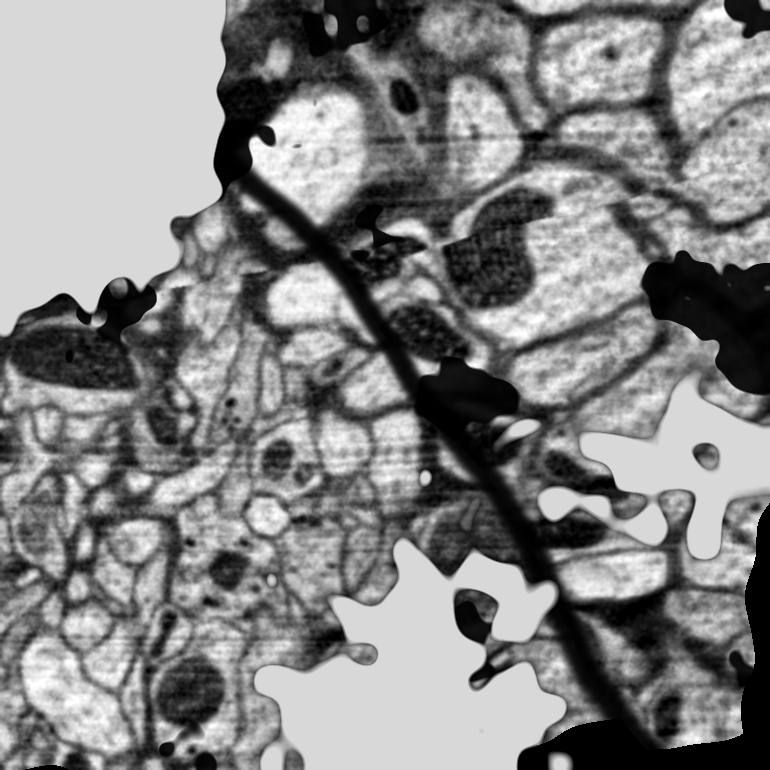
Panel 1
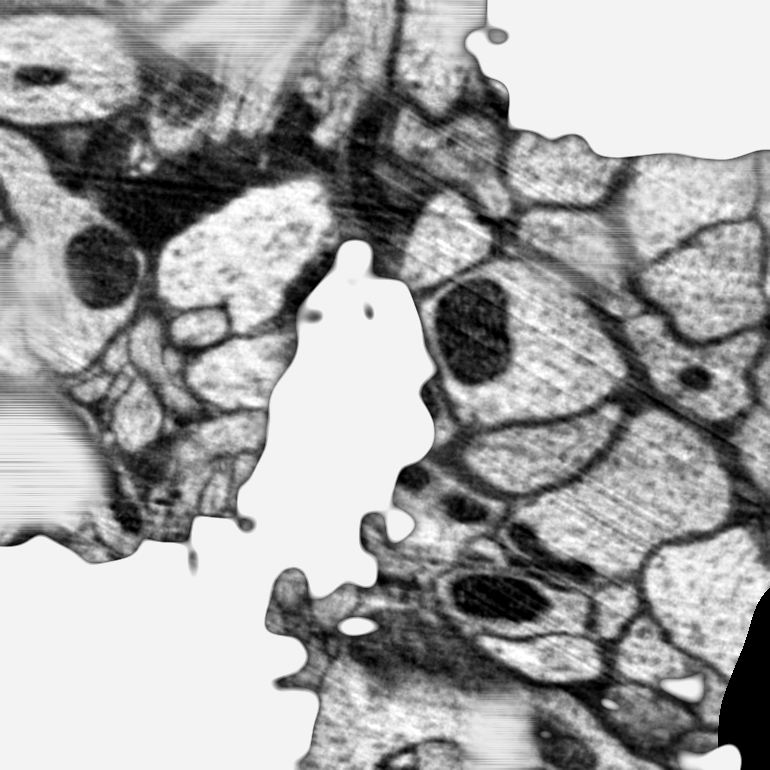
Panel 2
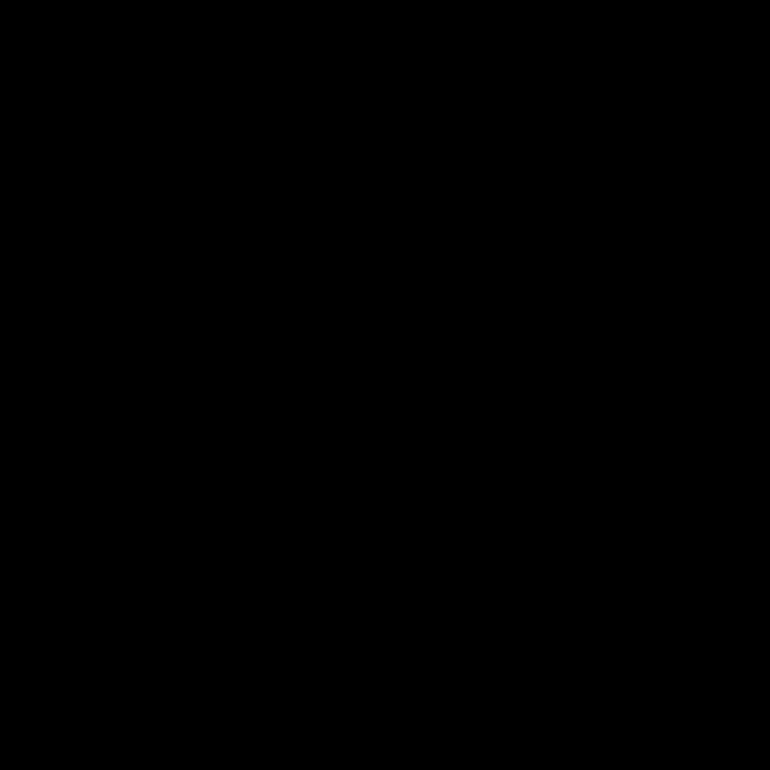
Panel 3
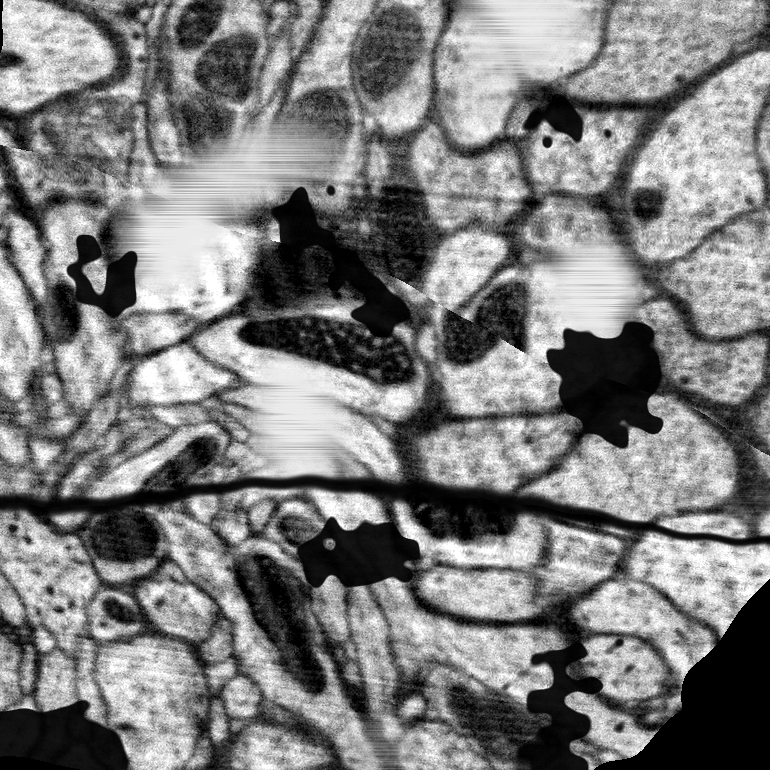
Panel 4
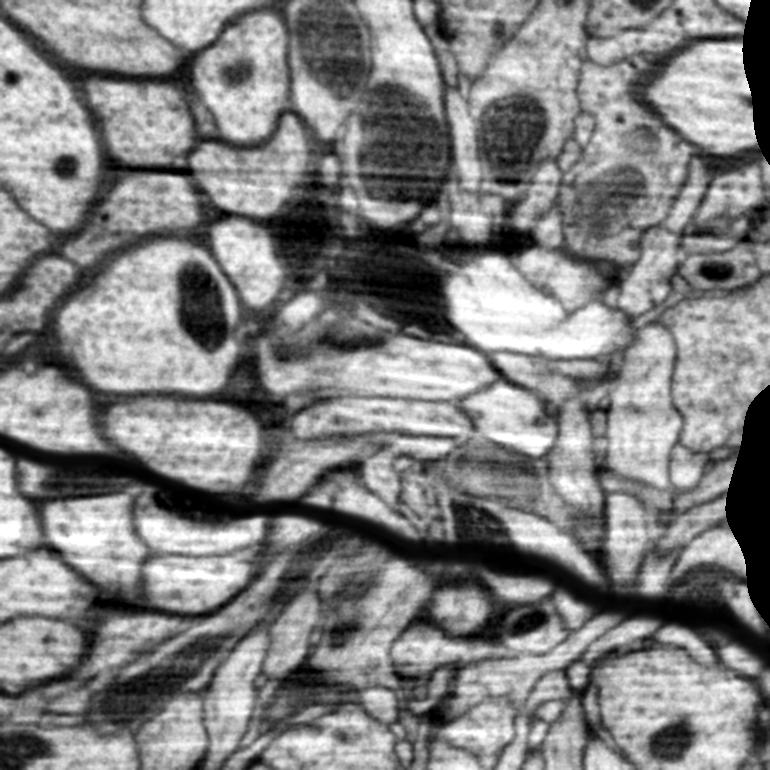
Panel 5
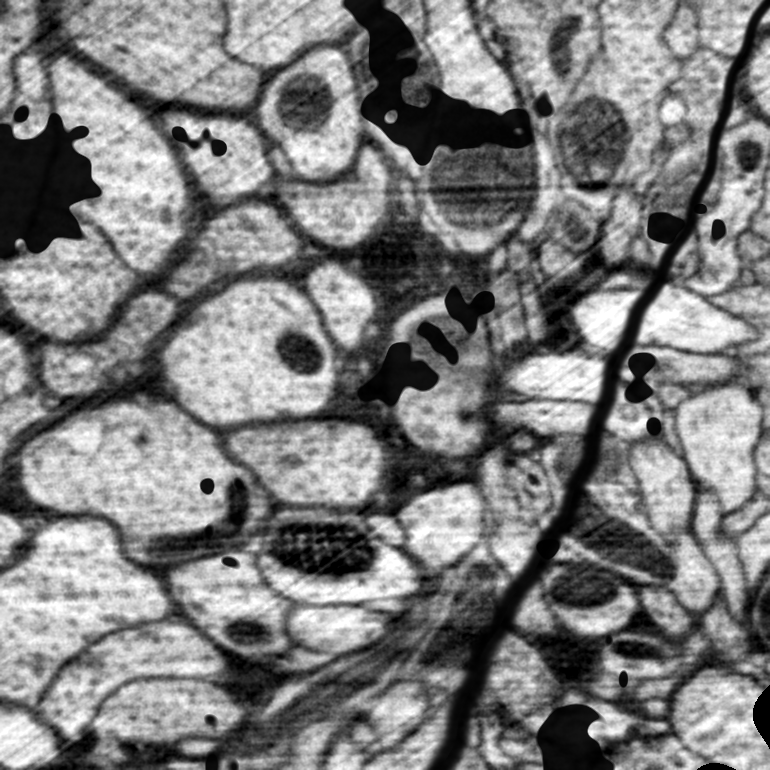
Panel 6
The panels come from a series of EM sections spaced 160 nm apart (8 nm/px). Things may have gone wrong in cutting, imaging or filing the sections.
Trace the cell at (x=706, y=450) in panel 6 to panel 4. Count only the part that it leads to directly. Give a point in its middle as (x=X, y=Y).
(x=10, y=342)

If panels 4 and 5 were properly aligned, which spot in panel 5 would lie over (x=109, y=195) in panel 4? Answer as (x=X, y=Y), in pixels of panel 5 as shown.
(x=568, y=225)

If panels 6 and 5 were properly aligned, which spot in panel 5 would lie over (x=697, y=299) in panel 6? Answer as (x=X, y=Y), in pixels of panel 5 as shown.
(x=634, y=314)

